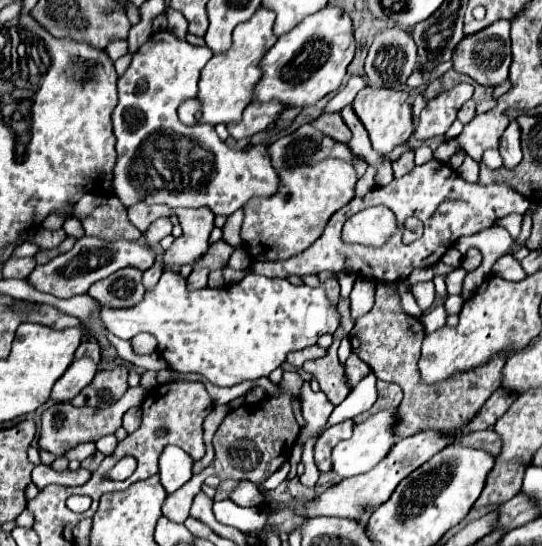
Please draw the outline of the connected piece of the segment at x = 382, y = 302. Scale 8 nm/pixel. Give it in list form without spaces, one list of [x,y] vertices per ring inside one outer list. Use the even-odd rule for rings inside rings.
[[[377,283],[375,305],[373,309],[355,321],[351,329],[351,347],[353,353],[365,361],[377,379],[397,383],[403,389],[403,401],[399,405],[399,425],[395,429],[397,437],[409,437],[423,429],[443,429],[455,431],[473,419],[473,413],[481,409],[481,405],[489,399],[491,391],[501,385],[503,365],[507,361],[505,355],[495,355],[487,363],[473,367],[465,373],[453,373],[443,383],[427,385],[421,383],[417,361],[421,356],[423,341],[423,323],[401,309],[401,299],[395,283]]]

